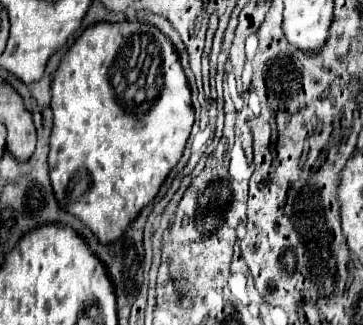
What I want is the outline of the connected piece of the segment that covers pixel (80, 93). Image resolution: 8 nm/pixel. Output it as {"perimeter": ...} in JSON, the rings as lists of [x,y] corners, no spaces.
{"perimeter":[[[98,22],[82,32],[82,36],[72,44],[72,48],[66,52],[62,58],[56,76],[52,80],[52,112],[54,112],[54,126],[52,126],[52,136],[50,136],[50,154],[48,154],[48,164],[50,164],[50,184],[54,190],[54,196],[58,204],[80,218],[98,238],[100,244],[108,244],[118,240],[132,224],[132,220],[138,216],[138,212],[154,200],[158,194],[160,186],[168,178],[170,170],[178,164],[184,146],[188,142],[192,124],[194,124],[194,106],[190,100],[190,86],[184,76],[184,70],[180,66],[180,58],[172,42],[154,26],[146,22],[120,22],[120,24],[108,24],[108,22]]]}

